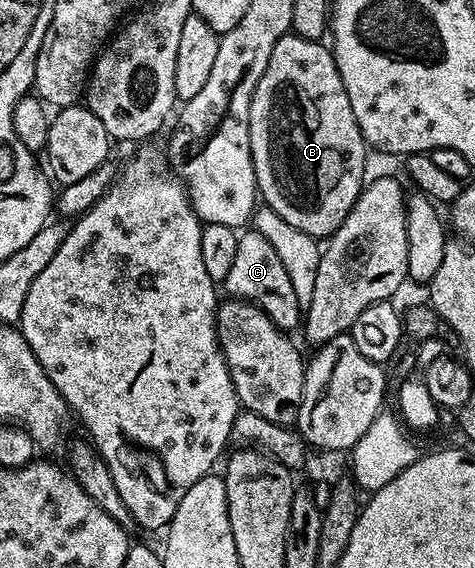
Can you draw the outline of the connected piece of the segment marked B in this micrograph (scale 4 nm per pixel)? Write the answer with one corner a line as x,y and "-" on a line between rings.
294,32
284,34
277,41
275,49
271,51
271,60
267,60
267,72
263,72
263,76
255,88
255,96
251,100
249,139
251,140
251,160
255,168
255,180
264,205
268,209
274,210
279,216
283,216
283,220
287,220
287,224
291,224
291,228
299,228
299,232
307,232
312,238
325,240
333,235
343,224
347,212
351,212
355,200
361,195
367,181
367,175
365,175
367,143
355,120
355,112
351,112
351,100
347,100
347,88
343,88
343,80
339,76
339,68
333,59
333,51
324,41
305,39

